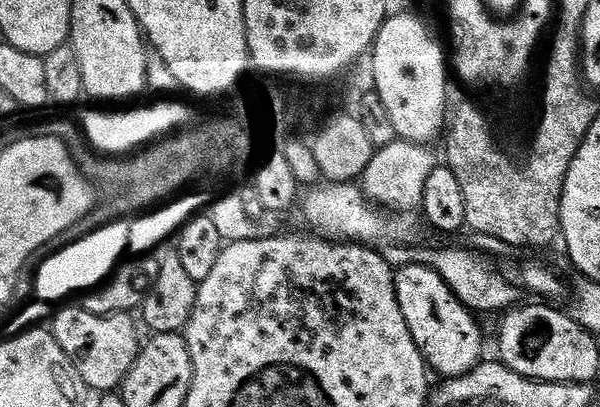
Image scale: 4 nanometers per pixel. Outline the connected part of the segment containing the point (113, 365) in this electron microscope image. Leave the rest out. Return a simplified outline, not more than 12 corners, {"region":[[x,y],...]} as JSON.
{"region":[[130,312],[49,321],[87,389],[117,389],[140,347]]}

